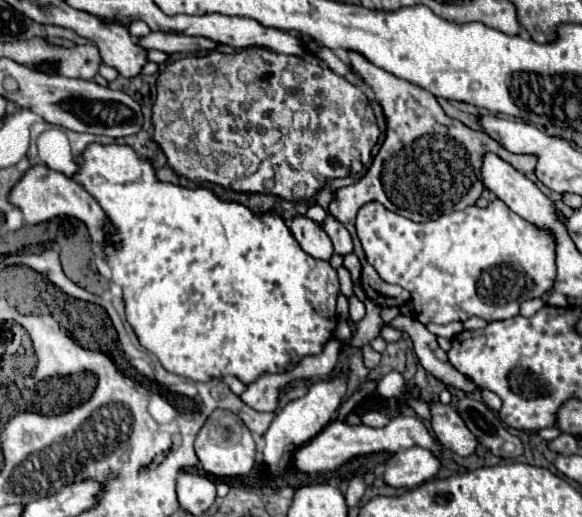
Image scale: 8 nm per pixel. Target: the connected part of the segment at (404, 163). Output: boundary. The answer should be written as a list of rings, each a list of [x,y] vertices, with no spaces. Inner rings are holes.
[[[347,50],[349,64],[361,74],[365,84],[373,90],[379,104],[387,116],[387,138],[373,158],[373,166],[367,174],[349,188],[341,188],[335,200],[329,204],[329,214],[341,222],[355,244],[355,254],[363,266],[361,284],[365,284],[365,294],[371,300],[405,300],[405,290],[401,286],[387,284],[379,278],[375,268],[365,260],[361,250],[361,242],[355,234],[355,216],[361,206],[369,202],[381,202],[387,210],[401,214],[413,222],[429,222],[439,218],[441,214],[451,214],[455,210],[465,210],[473,206],[485,188],[481,178],[481,162],[485,154],[493,152],[499,158],[505,158],[515,170],[527,174],[535,168],[533,156],[515,156],[509,154],[501,144],[489,138],[481,130],[471,130],[459,120],[447,118],[435,96],[421,86],[415,86],[407,80],[399,80],[397,76],[377,68],[365,56],[355,50]]]

